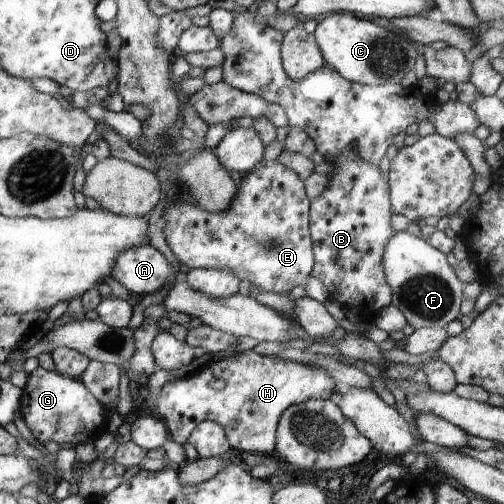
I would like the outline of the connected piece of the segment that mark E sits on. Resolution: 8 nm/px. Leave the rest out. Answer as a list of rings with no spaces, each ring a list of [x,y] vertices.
[[[268,161],[254,172],[242,175],[235,197],[225,211],[206,211],[200,206],[191,206],[176,199],[167,200],[163,215],[159,220],[160,229],[165,234],[168,246],[181,263],[203,269],[229,269],[239,281],[246,280],[260,290],[282,294],[303,284],[316,266],[316,252],[312,252],[312,239],[308,232],[308,208],[310,200],[304,192],[304,184],[299,174],[276,161]]]

